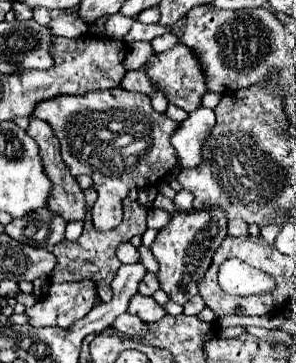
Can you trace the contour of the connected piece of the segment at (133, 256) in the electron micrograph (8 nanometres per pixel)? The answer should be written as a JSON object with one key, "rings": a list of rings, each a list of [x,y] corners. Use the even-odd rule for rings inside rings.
{"rings":[[[122,243],[120,245],[120,261],[122,261],[122,264],[133,264],[138,259],[140,259],[138,249],[132,247],[132,243]]]}

